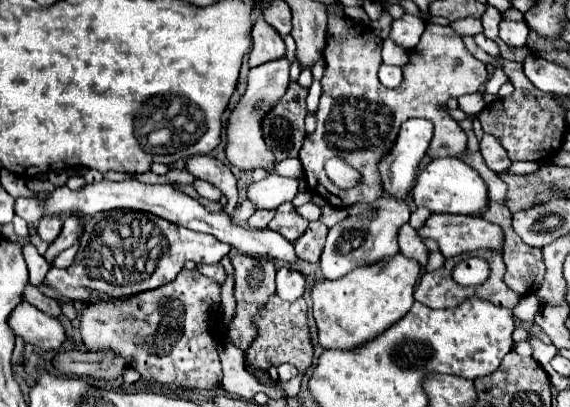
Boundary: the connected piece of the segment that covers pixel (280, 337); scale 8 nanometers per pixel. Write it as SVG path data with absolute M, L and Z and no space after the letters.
M280 297L268 299L268 305L264 313L256 315L256 325L258 325L258 337L250 345L246 363L258 369L268 369L270 365L280 365L280 363L292 363L300 373L304 373L312 365L312 343L308 335L308 325L306 325L306 301L282 301Z

